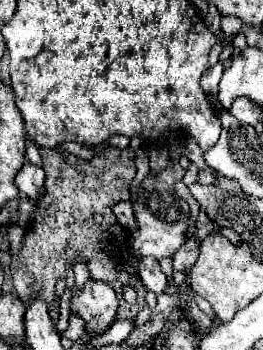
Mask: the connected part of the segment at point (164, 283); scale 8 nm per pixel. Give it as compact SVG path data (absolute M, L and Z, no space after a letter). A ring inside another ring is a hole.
M144 256L138 264L138 272L140 272L140 278L144 282L144 286L154 292L154 294L162 294L166 292L166 288L170 286L168 284L168 278L164 276L164 272L160 270L160 264L156 258L150 258L150 256Z

